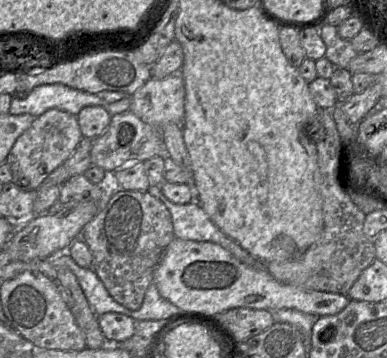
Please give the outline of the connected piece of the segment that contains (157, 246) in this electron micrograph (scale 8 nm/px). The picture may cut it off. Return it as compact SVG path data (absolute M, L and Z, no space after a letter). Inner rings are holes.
M121 190L88 222L80 237L92 254L92 269L111 297L130 310L138 310L161 258L175 238L167 207L148 191Z

